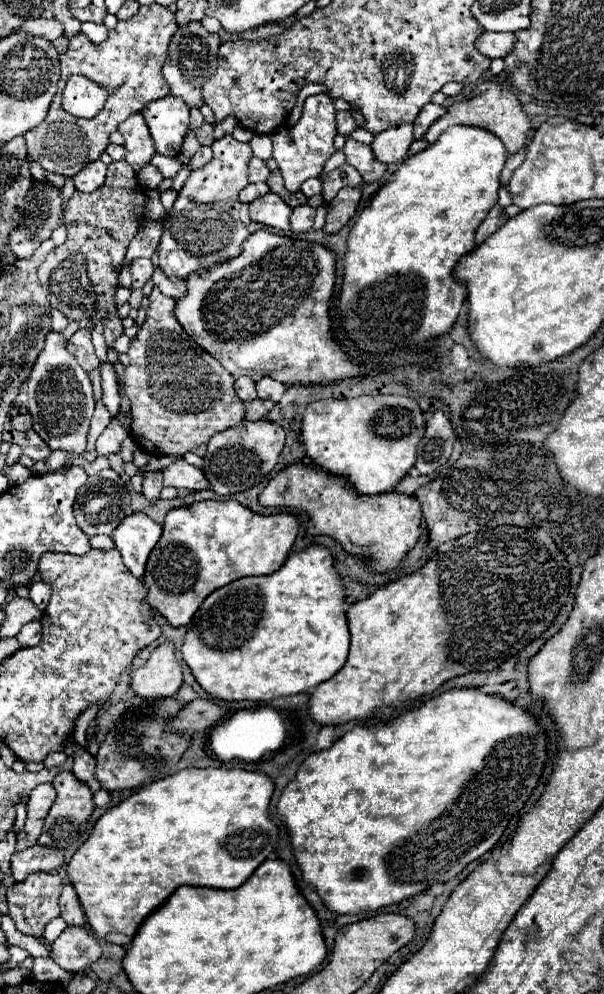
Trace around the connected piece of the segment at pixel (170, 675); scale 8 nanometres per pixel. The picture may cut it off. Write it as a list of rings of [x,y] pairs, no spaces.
[[[163,642],[151,658],[133,672],[133,690],[141,698],[165,698],[177,694],[183,684],[183,670],[175,658],[175,644]]]

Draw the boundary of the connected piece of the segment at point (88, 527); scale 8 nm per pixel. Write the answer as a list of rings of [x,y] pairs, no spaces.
[[[111,468],[103,470],[99,474],[91,476],[87,480],[87,484],[79,490],[79,496],[75,500],[73,510],[75,510],[75,518],[77,518],[79,528],[87,536],[95,536],[95,534],[107,534],[107,536],[111,536],[113,530],[117,528],[117,524],[121,524],[121,520],[131,514],[129,490],[127,490],[125,482]]]

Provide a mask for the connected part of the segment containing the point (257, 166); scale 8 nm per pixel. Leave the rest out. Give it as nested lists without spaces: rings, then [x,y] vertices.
[[[257,156],[249,158],[249,180],[251,182],[265,182],[269,178],[269,168],[265,166],[263,160],[259,160]]]

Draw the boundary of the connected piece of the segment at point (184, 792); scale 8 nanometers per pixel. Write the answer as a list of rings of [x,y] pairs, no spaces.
[[[185,768],[139,788],[129,800],[107,810],[67,864],[69,880],[77,890],[93,934],[107,942],[127,946],[143,920],[163,906],[179,886],[207,886],[217,890],[241,886],[251,872],[275,852],[279,828],[269,818],[273,790],[275,782],[263,772],[239,768]]]

